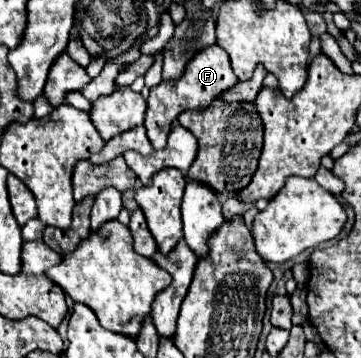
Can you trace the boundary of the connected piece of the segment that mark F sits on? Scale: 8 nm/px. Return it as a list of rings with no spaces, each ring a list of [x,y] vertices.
[[[209,45],[201,53],[197,53],[193,61],[189,61],[179,81],[163,81],[161,85],[153,87],[147,99],[147,117],[145,117],[145,129],[153,149],[165,149],[169,129],[183,111],[207,109],[213,103],[213,99],[221,97],[225,89],[233,89],[233,85],[237,85],[237,77],[231,69],[229,55],[219,45]]]

